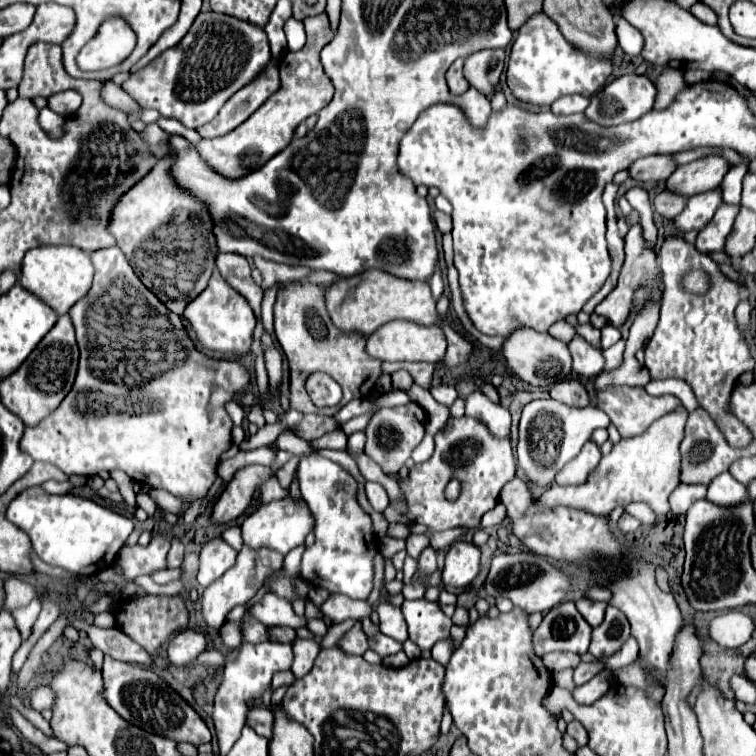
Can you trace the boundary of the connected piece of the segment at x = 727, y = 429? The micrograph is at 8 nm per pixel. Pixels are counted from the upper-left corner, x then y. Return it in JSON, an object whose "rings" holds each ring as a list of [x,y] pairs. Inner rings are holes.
{"rings":[[[673,236],[663,242],[659,250],[659,264],[663,272],[661,318],[655,334],[645,344],[645,368],[649,370],[651,380],[689,380],[701,408],[705,408],[717,422],[717,428],[725,440],[735,448],[745,448],[751,444],[751,432],[737,416],[729,412],[731,392],[737,378],[743,372],[751,372],[755,366],[743,332],[737,328],[735,320],[735,306],[745,296],[739,284],[721,274],[717,262],[713,262],[707,254],[697,252],[697,248],[687,244],[681,236]],[[689,270],[703,270],[709,276],[709,284],[713,284],[713,288],[709,288],[705,294],[685,292],[681,286],[681,276]]]}

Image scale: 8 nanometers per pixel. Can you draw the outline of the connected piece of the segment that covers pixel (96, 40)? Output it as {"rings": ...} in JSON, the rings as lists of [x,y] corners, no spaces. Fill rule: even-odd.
{"rings":[[[109,18],[99,32],[89,40],[79,56],[77,66],[81,70],[105,70],[123,62],[135,48],[135,32],[121,20]]]}

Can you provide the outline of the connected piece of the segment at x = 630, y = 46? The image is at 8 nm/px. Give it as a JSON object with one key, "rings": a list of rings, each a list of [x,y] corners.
{"rings":[[[619,20],[617,22],[617,38],[619,38],[619,46],[623,48],[625,54],[629,56],[639,56],[643,50],[643,36],[637,28],[633,28],[627,20]]]}

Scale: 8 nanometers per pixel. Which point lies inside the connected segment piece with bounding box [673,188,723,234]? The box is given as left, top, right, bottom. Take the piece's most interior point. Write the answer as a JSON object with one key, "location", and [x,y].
{"location":[700,209]}

